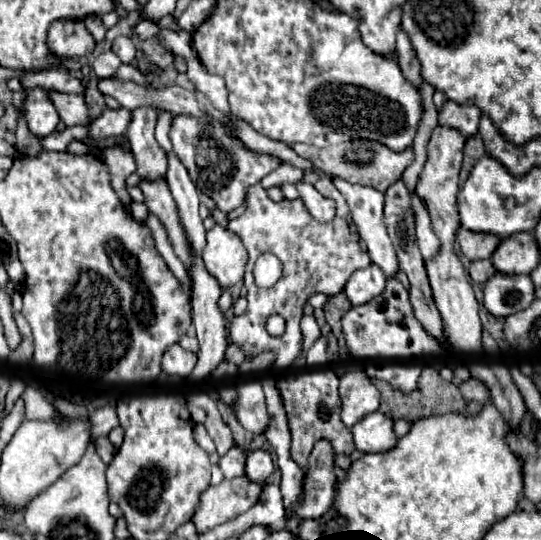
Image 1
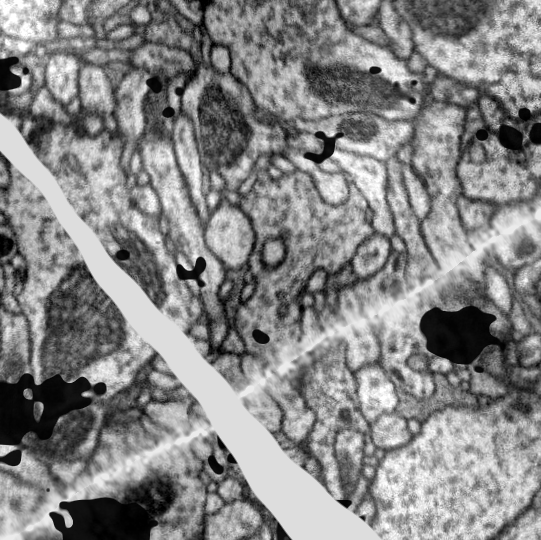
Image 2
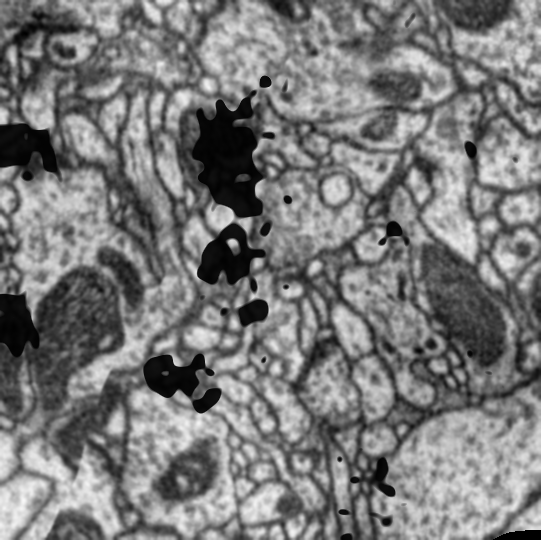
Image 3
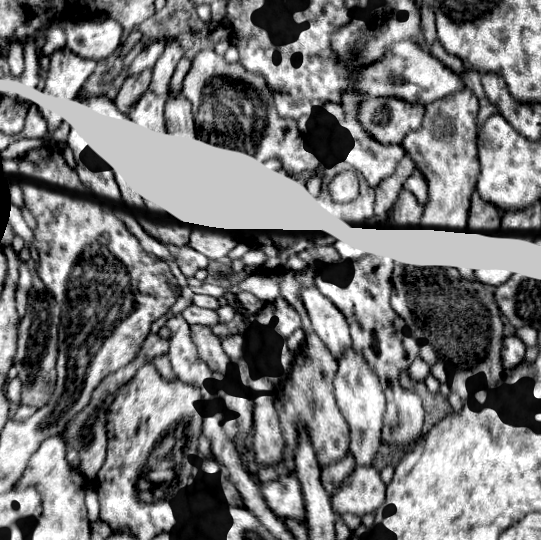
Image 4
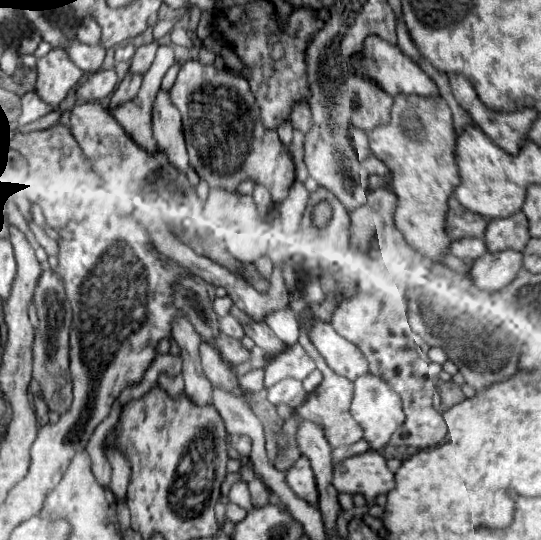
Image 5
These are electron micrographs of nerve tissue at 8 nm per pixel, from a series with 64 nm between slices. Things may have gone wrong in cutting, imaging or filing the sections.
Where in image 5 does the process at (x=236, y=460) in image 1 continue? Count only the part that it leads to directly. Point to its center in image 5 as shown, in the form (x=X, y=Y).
(x=260, y=495)

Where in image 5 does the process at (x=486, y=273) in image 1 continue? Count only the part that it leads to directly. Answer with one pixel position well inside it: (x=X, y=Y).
(x=468, y=249)

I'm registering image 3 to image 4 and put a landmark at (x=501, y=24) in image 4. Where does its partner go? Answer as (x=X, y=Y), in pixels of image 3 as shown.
(x=517, y=32)

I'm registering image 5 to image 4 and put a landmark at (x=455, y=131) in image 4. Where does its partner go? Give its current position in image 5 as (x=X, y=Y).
(x=425, y=134)

